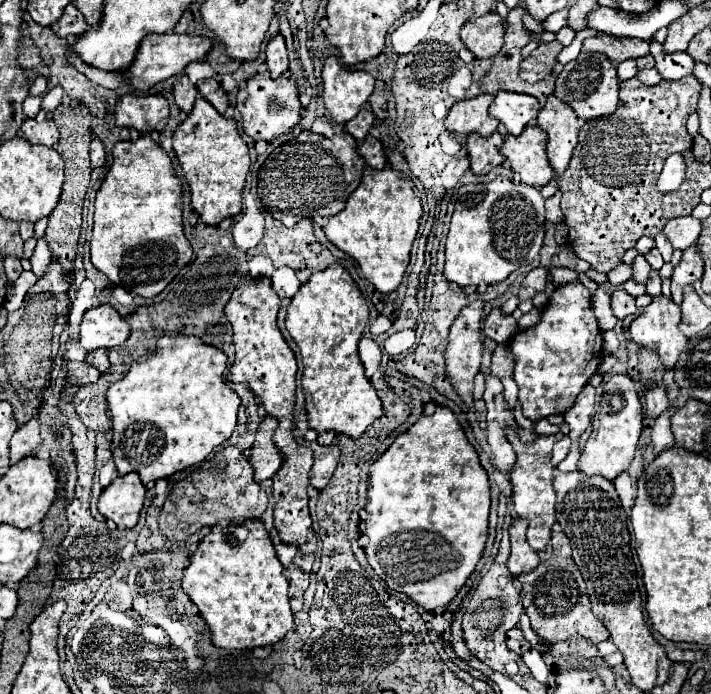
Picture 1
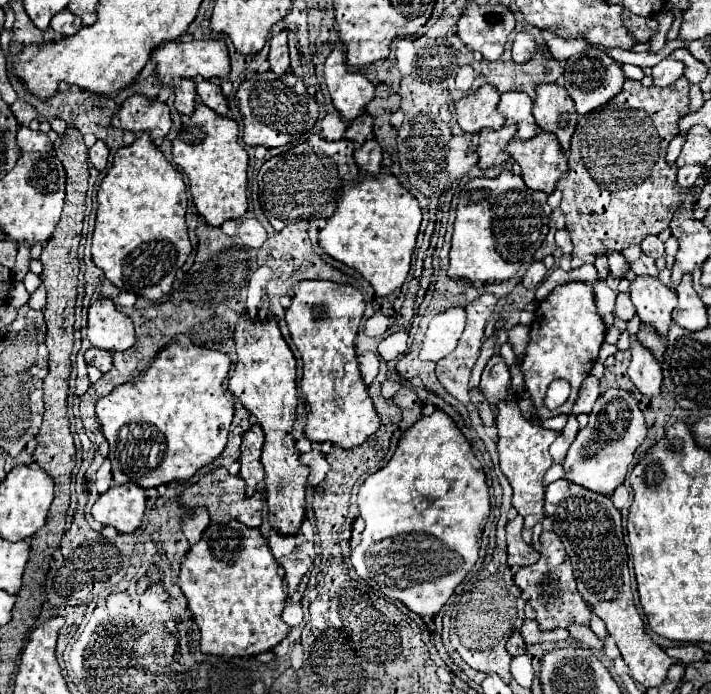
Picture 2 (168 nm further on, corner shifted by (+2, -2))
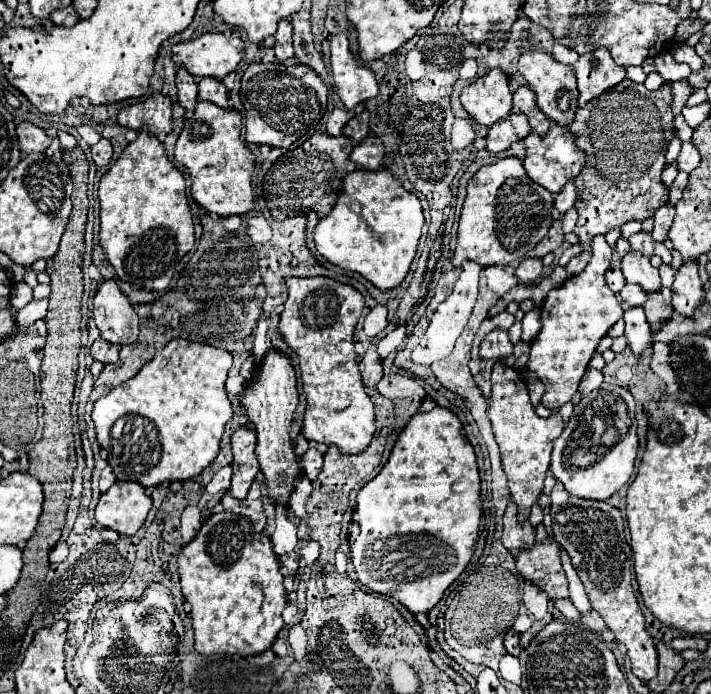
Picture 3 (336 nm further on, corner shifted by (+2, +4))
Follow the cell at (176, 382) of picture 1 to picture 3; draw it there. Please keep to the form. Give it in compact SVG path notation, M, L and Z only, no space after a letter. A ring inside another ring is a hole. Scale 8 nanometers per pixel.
M175 338L167 344L167 350L149 360L133 378L99 398L93 406L91 418L95 422L97 442L109 452L107 460L115 478L133 480L143 486L157 486L161 482L191 480L201 474L201 470L215 460L225 424L233 416L233 408L225 392L225 380L231 364L233 356L223 348Z

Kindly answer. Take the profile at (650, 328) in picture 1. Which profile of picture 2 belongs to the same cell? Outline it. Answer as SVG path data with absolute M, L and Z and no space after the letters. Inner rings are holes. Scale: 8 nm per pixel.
M637 276L631 282L631 300L643 324L651 324L661 338L667 336L671 310L677 306L677 294L659 278Z

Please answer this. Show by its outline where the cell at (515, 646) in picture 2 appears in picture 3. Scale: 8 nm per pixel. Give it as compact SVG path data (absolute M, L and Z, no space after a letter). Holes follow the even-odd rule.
M509 630L509 632L505 634L505 650L507 650L509 654L513 654L513 656L519 656L521 646L519 646L519 634L517 634L515 630Z

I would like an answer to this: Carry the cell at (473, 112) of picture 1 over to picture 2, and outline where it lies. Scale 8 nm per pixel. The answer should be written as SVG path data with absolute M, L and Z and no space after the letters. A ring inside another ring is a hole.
M483 84L477 92L463 96L455 102L457 122L467 134L477 134L483 128L499 130L505 126L503 114L497 110L501 94L495 86Z

